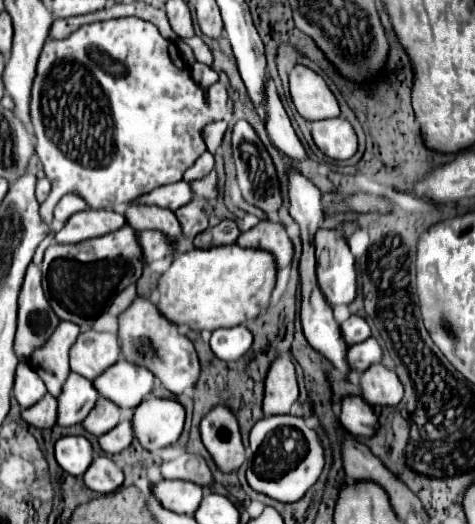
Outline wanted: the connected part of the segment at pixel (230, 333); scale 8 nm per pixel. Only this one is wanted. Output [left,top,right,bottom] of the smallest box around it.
[209,326,253,362]

